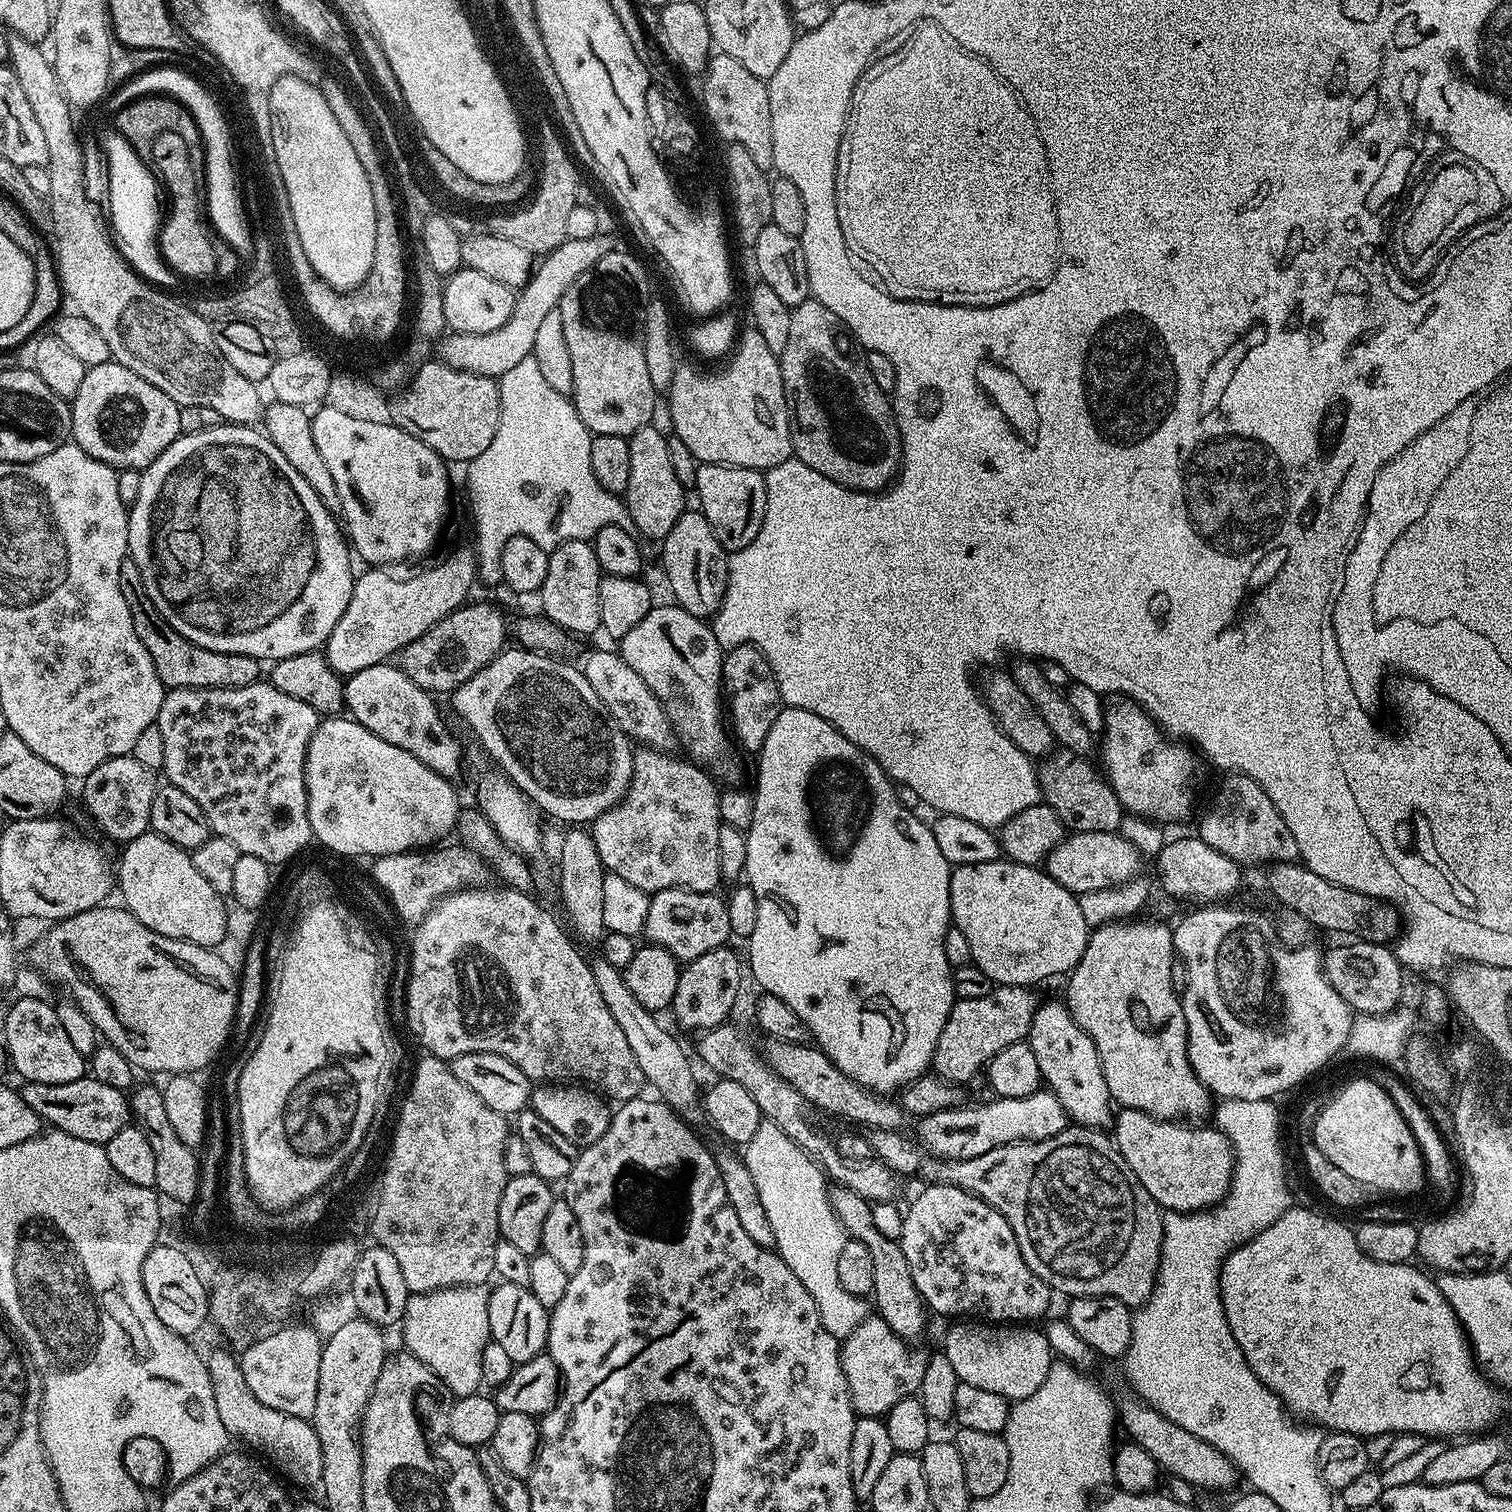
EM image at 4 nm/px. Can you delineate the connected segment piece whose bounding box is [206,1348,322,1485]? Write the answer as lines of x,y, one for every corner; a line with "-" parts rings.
216,1348
212,1353
207,1353
206,1363
210,1386
214,1386
218,1418
222,1418
222,1426
226,1426
229,1437
236,1439
237,1436
238,1439
245,1440
249,1449
261,1448
273,1460
271,1463
278,1472
280,1467
281,1477
289,1476
296,1484
315,1485
322,1474
322,1446
311,1423
290,1414
282,1414
278,1410
270,1410
270,1406
262,1406
262,1402
254,1398
250,1386
246,1386
246,1378
242,1378
239,1359
231,1351
228,1352

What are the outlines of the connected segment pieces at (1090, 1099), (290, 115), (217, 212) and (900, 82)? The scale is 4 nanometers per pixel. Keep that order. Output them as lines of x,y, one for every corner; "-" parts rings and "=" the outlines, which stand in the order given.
1056,1000
1037,1003
1026,1042
1034,1050
1034,1058
1038,1058
1038,1070
1047,1091
1062,1102
1069,1121
1081,1128
1107,1129
1114,1120
1114,1101
1106,1086
1106,1074
1102,1074
1094,1042
1074,1022
1067,1003
1059,1004
=
283,76
270,90
268,105
270,106
270,124
273,126
273,142
271,146
277,154
278,167
289,198
290,212
293,214
294,225
297,226
298,239
302,241
302,249
305,250
310,266
314,268
320,279
328,283
332,289
336,289
337,292
351,293
353,290
359,289
372,272
374,250
376,249
374,194
370,194
370,182
366,178
366,170
362,170
362,162
358,162
358,154
354,150
354,146
350,146
350,138
346,138
346,130
342,130
342,126
338,126
338,118
334,118
334,110
330,110
330,105
326,102
326,98
313,81
303,80
297,76
=
154,66
141,71
138,76
133,75
119,85
111,93
106,104
112,108
111,111
117,112
138,97
159,94
178,101
194,118
195,124
199,128
201,143
204,145
205,207
209,225
213,228
215,235
229,243
239,255
247,255
250,250
246,241
248,221
243,202
240,198
236,198
236,192
234,192
226,128
218,116
218,110
214,108
212,100
208,98
208,94
204,94
202,88
192,82
190,76
184,78
183,74
178,74
170,66
=
921,23
912,29
900,46
889,56
881,55
861,74
854,86
852,105
848,107
848,122
840,139
836,159
836,205
838,226
844,228
849,252
861,265
869,264
876,271
875,279
884,291
899,300
926,300
934,304
985,308
1024,296
1035,288
1043,288
1056,273
1061,255
1056,217
1058,200
1052,197
1054,173
1048,169
1048,149
1040,141
1040,130
1031,111
1025,108
1013,85
1005,82
989,64
973,56
957,40
947,36
937,24

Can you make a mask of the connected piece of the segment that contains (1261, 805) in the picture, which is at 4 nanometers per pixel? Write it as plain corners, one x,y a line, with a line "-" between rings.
1228,774
1221,782
1212,805
1200,820
1198,835
1214,850
1226,854
1226,858
1241,866
1291,864
1300,860
1298,842
1294,842
1294,834
1290,834
1286,818
1278,814
1278,806
1270,802
1266,790
1246,774

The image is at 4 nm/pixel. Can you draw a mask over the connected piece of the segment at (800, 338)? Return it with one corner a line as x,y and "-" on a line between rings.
809,298
792,309
786,350
779,357
795,459
842,486
871,494
889,487
900,471
902,430
896,424
889,393
878,390
878,382
870,378
867,363
859,354
852,333
822,302

